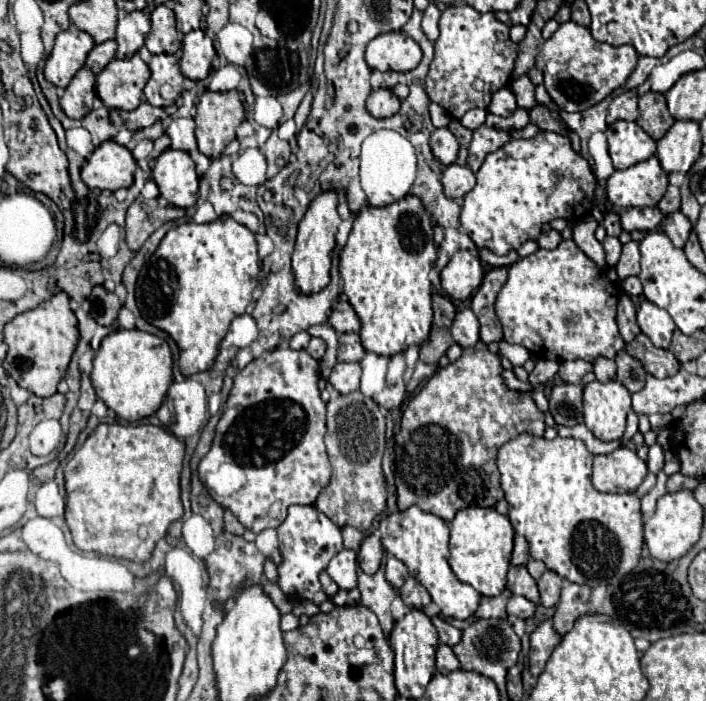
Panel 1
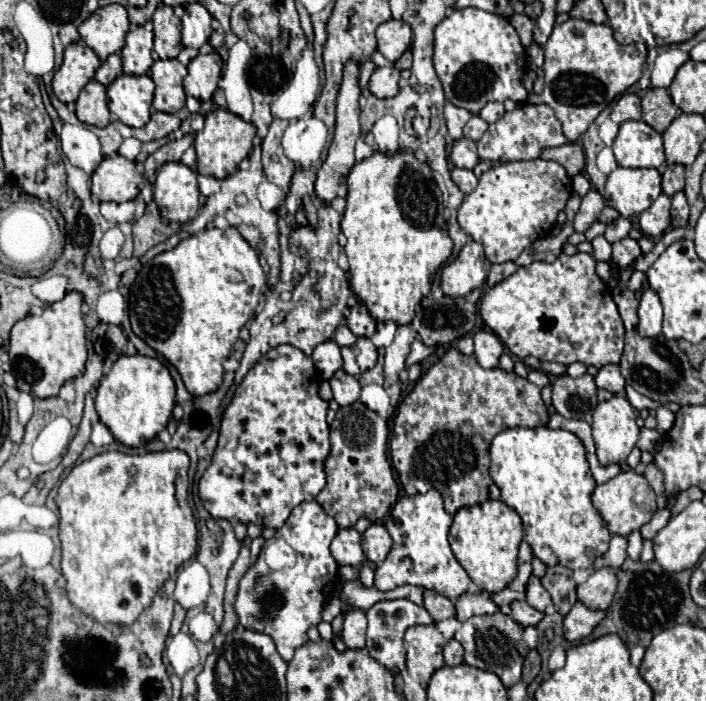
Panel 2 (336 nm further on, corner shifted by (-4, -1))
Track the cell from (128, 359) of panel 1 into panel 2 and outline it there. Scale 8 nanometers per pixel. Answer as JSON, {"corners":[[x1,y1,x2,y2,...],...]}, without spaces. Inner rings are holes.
{"corners":[[124,355,112,365,110,373,100,379,96,389,96,411,100,421,112,431,114,439,128,447,142,447,154,439,172,417,174,407,174,381,164,363,154,357]]}

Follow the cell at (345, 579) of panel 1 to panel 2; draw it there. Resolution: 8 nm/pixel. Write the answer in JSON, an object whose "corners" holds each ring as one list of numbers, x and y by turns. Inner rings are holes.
{"corners":[[340,529,338,535,334,537,330,551,332,557,336,559,338,565,362,565,364,561,364,553,360,547,360,533,356,529]]}

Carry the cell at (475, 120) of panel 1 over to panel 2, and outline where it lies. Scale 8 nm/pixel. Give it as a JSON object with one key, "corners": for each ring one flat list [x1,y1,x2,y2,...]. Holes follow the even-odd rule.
{"corners":[[472,115,472,119,464,127,464,137,472,139,472,141,478,141,486,129,488,129,488,123,480,115]]}

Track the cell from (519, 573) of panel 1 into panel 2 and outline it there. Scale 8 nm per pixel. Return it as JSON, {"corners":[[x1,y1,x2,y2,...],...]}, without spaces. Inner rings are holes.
{"corners":[[534,575,530,577,528,587,526,587,526,601,528,601,534,609,538,609,538,611,544,611,544,609,552,603,550,593,542,587,540,579,538,579,538,577,534,577]]}

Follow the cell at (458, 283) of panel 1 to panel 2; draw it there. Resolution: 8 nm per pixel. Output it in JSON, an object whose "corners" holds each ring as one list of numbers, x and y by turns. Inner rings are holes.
{"corners":[[468,241,458,257,442,269,442,291,448,297,466,297,472,289,480,289,486,281,490,261,476,241]]}

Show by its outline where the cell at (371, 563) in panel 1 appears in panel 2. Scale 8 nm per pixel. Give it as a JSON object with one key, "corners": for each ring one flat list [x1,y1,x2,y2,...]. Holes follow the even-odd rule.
{"corners":[[372,523,364,531,362,549,364,549,364,555,368,561,380,565,386,559,386,555,390,553,390,547,392,547,392,539,382,523]]}

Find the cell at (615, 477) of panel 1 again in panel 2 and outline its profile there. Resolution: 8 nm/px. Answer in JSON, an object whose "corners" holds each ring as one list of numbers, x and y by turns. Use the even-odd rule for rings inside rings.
{"corners":[[634,469,620,471,610,481,606,481,602,485,596,485,596,489,592,493,592,503,596,505,596,509,600,509,604,521,608,523,610,533,612,535,624,535,624,537,628,533,640,529,644,523,648,523,650,517,652,517,652,513,656,511,654,491,650,489,646,477,638,475]]}

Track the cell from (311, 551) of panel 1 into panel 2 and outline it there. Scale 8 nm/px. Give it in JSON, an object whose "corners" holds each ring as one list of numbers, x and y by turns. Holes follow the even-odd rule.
{"corners":[[316,501,300,503,296,509,292,509,288,521,274,535,286,539,286,543,296,551,296,565,274,571,264,563,264,559,258,559,240,581,236,599,240,625,270,635,284,661,290,661,294,649,308,641,308,627,322,621,322,607,334,593,338,563,330,555,330,543,336,533,336,521,326,515,326,511]]}

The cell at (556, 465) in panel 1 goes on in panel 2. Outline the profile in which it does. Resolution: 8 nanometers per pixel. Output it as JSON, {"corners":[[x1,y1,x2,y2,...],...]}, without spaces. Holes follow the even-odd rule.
{"corners":[[514,427,498,433,490,445,490,477,502,491,502,501,512,507,524,523,524,541,532,547,534,555,546,565,564,565,572,571,592,569,592,561,608,551,612,533,600,511,592,505,592,491,596,481,586,461,582,441,570,431,554,431,548,427]]}

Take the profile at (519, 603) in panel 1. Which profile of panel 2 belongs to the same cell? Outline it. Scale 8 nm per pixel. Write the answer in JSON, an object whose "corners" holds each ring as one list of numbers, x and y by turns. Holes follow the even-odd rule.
{"corners":[[514,601,510,607,512,607,512,619,522,627,536,625,544,617,544,613,532,609,526,601]]}

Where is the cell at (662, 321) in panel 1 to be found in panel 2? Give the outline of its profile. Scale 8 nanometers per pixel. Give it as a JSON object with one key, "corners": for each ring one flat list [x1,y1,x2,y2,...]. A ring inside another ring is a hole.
{"corners":[[644,289,638,307,638,333,642,337,658,337,662,333,662,305,652,289]]}

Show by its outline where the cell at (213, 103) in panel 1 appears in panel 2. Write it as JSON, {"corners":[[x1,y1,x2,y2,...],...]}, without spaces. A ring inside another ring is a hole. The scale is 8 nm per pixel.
{"corners":[[214,109,206,115,206,125,200,133,196,133,196,153,198,153,198,173,212,175,218,179,228,177,236,171,238,163,250,155,252,139,256,135,256,127,246,123,242,117,230,113,228,109]]}

